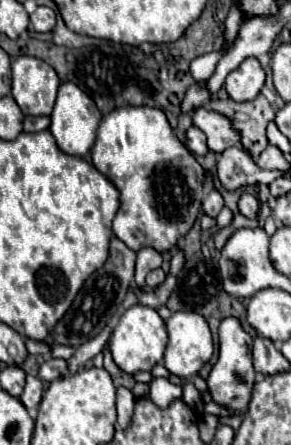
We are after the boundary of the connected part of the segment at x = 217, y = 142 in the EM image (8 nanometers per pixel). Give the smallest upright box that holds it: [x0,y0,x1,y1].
[192,107,240,153]

